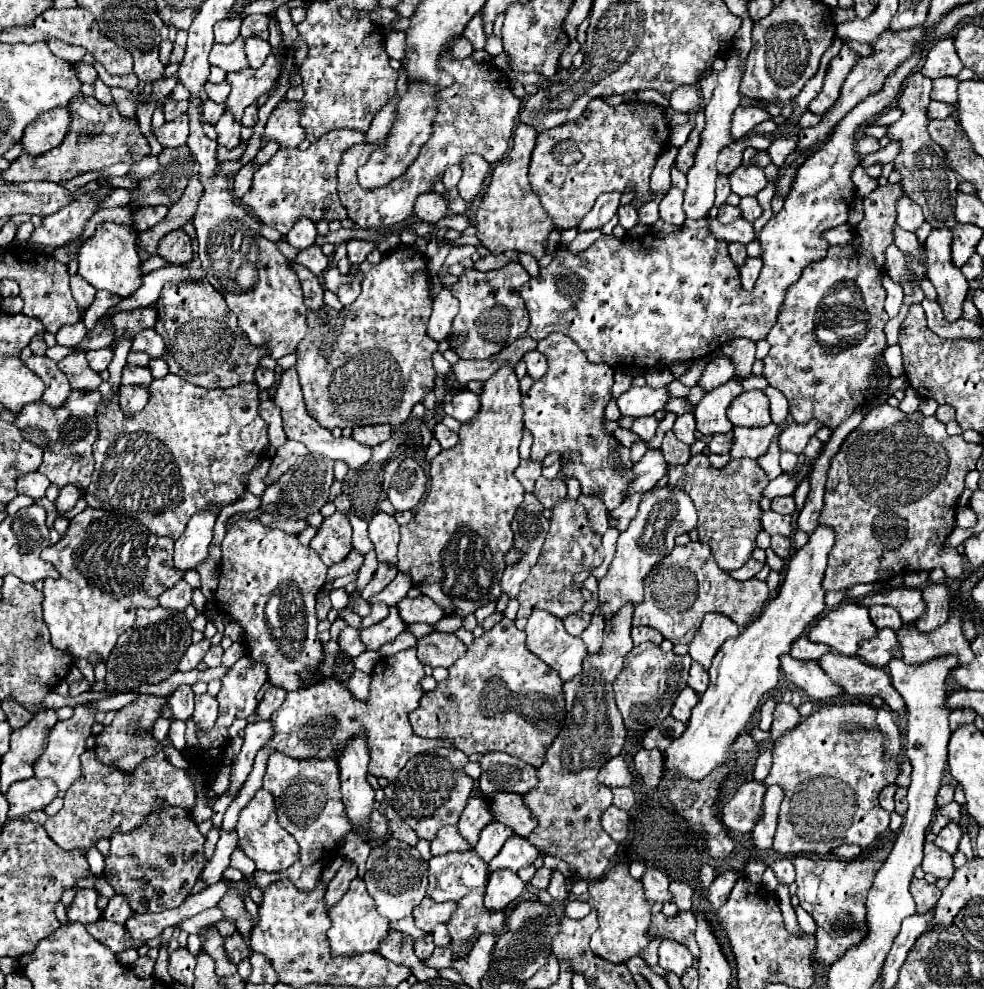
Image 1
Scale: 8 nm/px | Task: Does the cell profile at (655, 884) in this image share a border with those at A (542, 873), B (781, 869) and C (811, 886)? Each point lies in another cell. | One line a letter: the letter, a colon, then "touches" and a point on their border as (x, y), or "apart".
A: apart
B: apart
C: apart

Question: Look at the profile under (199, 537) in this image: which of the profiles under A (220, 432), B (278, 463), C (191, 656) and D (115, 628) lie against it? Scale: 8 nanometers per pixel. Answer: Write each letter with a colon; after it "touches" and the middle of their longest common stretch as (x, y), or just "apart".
A: touches (192, 515)
B: apart
C: apart
D: touches (173, 560)

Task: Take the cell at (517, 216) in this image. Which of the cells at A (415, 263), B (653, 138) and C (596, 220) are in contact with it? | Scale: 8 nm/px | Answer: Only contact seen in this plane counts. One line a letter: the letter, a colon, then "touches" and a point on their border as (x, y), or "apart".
A: apart
B: touches (531, 186)
C: apart

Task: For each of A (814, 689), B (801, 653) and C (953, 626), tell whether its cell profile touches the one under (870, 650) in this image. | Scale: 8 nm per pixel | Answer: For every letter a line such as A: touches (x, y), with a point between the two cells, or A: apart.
A: apart
B: apart
C: touches (899, 645)

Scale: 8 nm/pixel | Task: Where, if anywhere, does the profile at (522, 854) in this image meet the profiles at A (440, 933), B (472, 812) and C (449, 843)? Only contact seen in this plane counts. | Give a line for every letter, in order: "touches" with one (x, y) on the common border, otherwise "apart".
A: apart
B: apart
C: apart

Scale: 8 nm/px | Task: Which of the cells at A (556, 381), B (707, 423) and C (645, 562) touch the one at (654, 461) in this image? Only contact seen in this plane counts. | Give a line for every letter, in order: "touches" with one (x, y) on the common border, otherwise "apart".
A: touches (629, 484)
B: apart
C: touches (648, 491)

